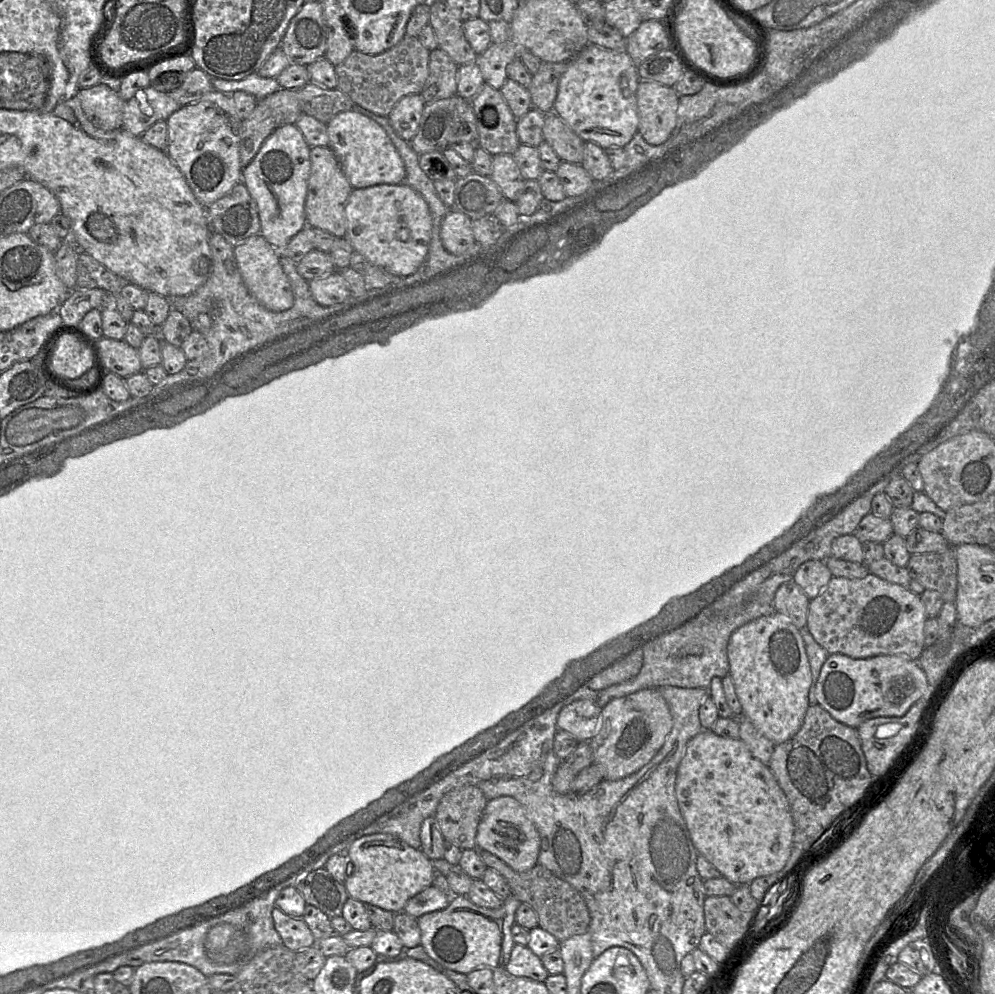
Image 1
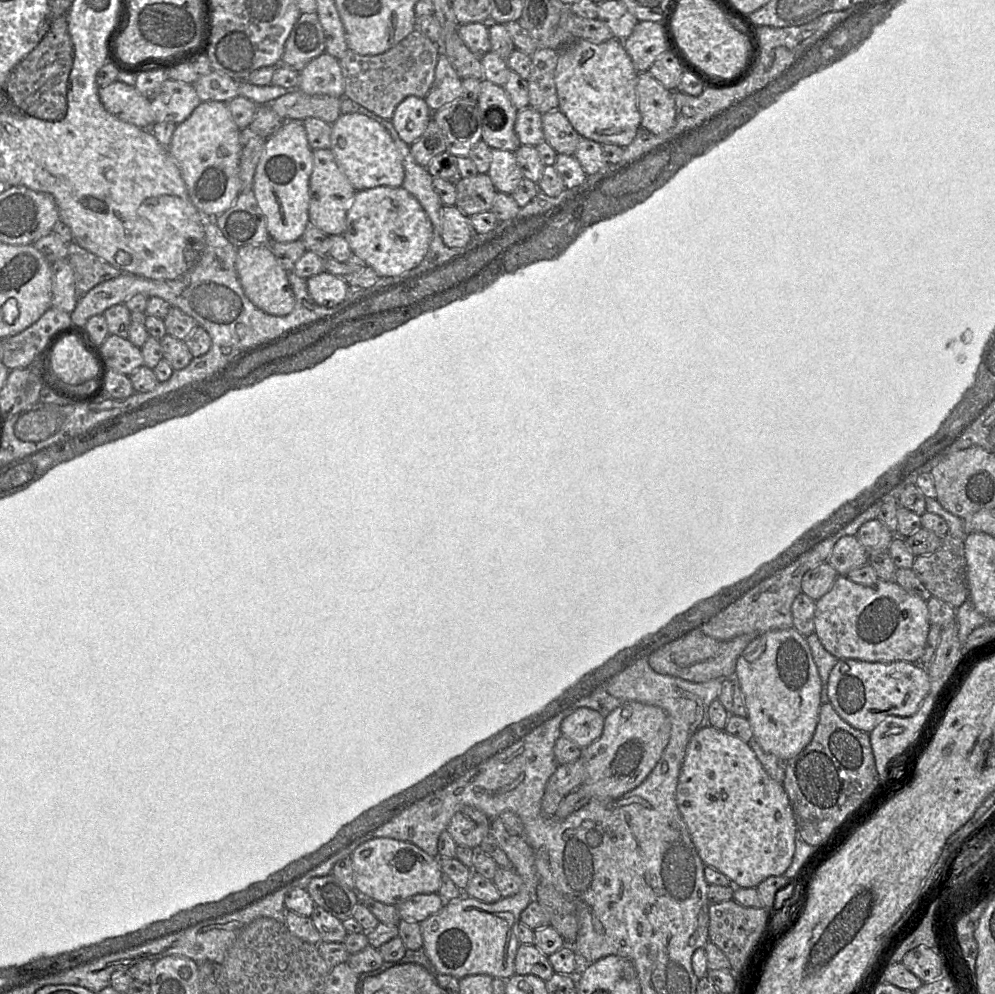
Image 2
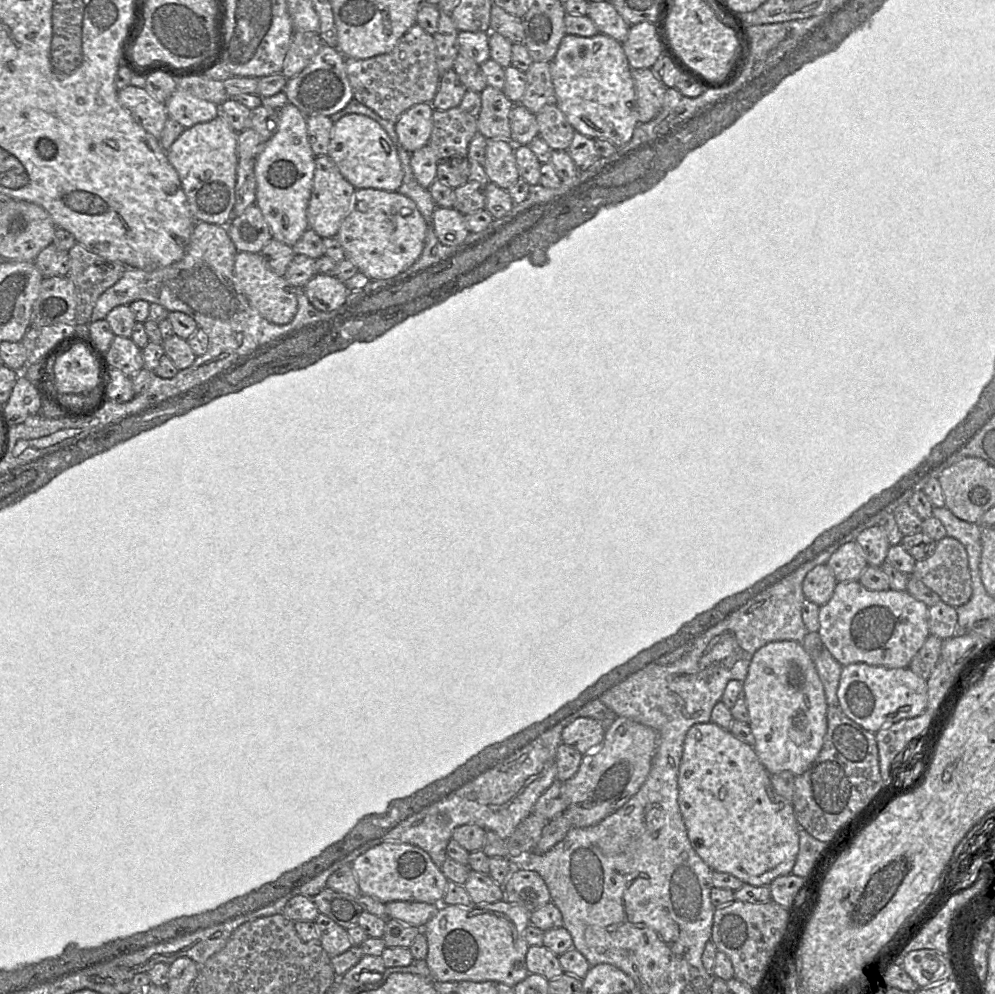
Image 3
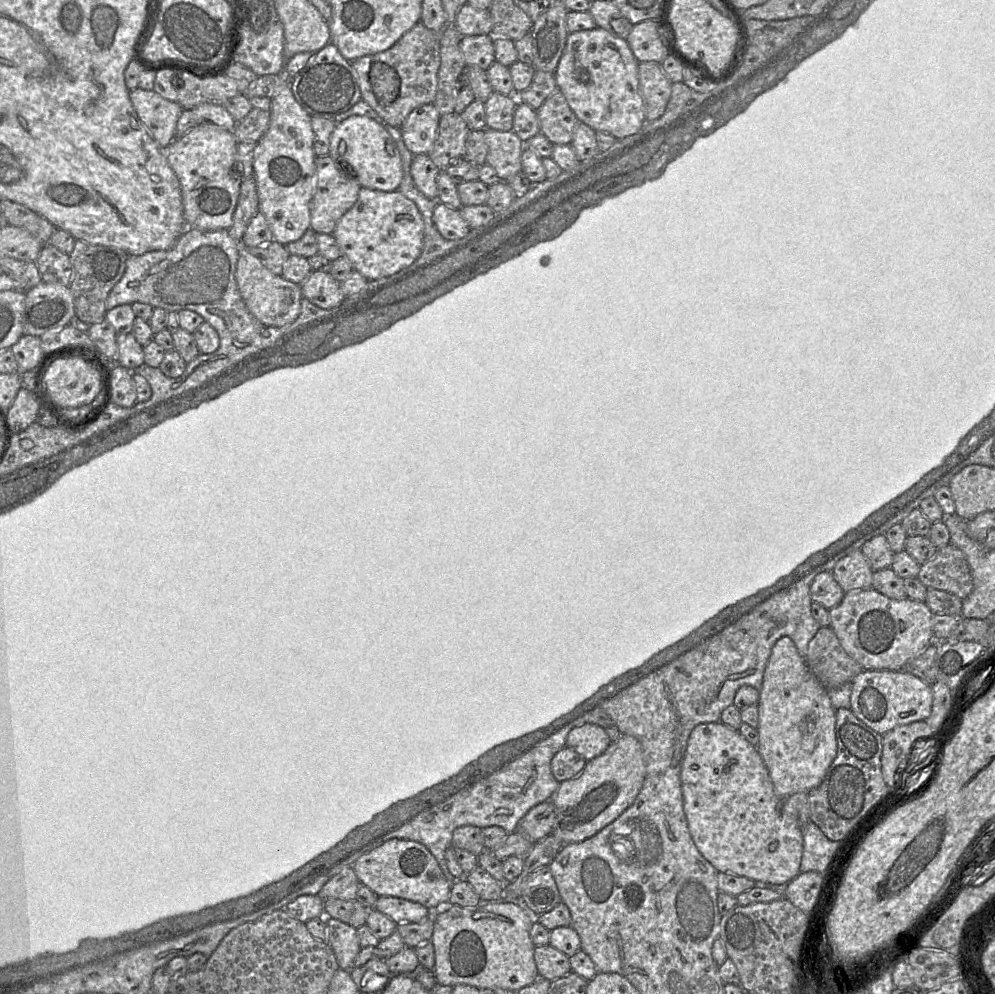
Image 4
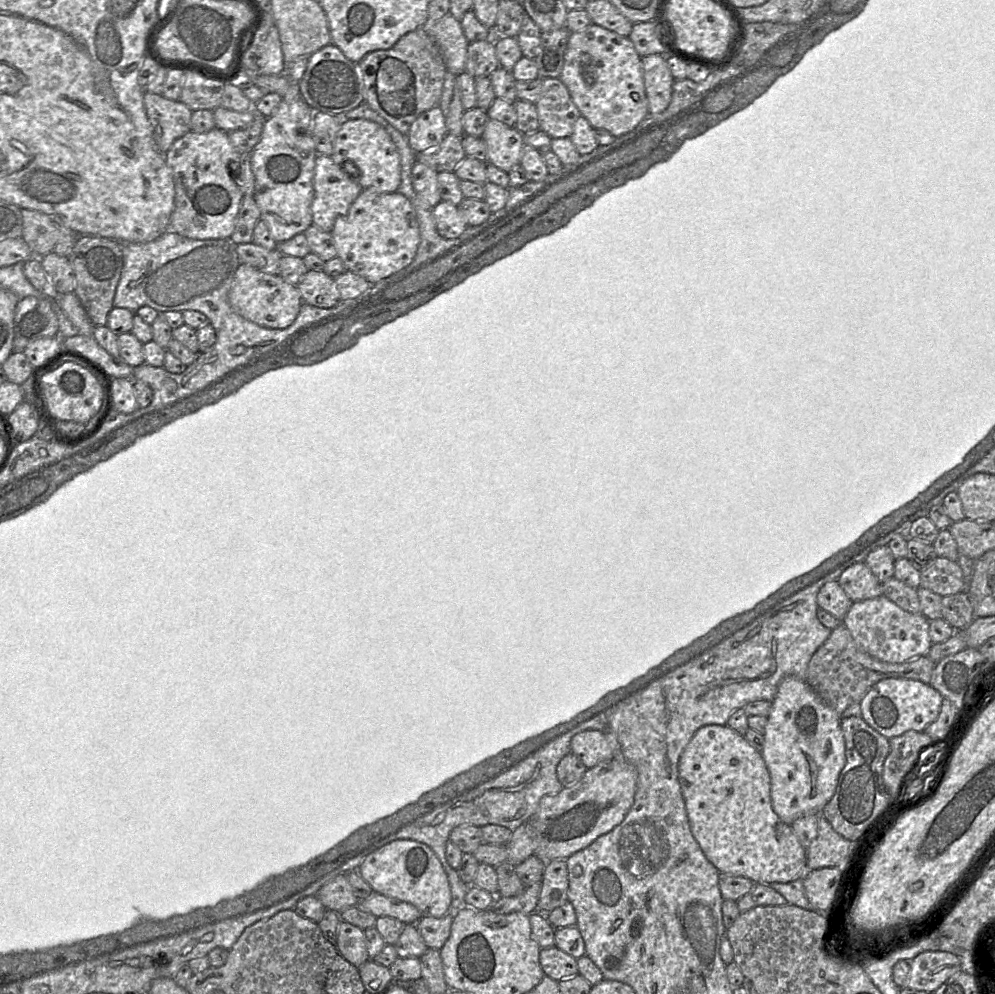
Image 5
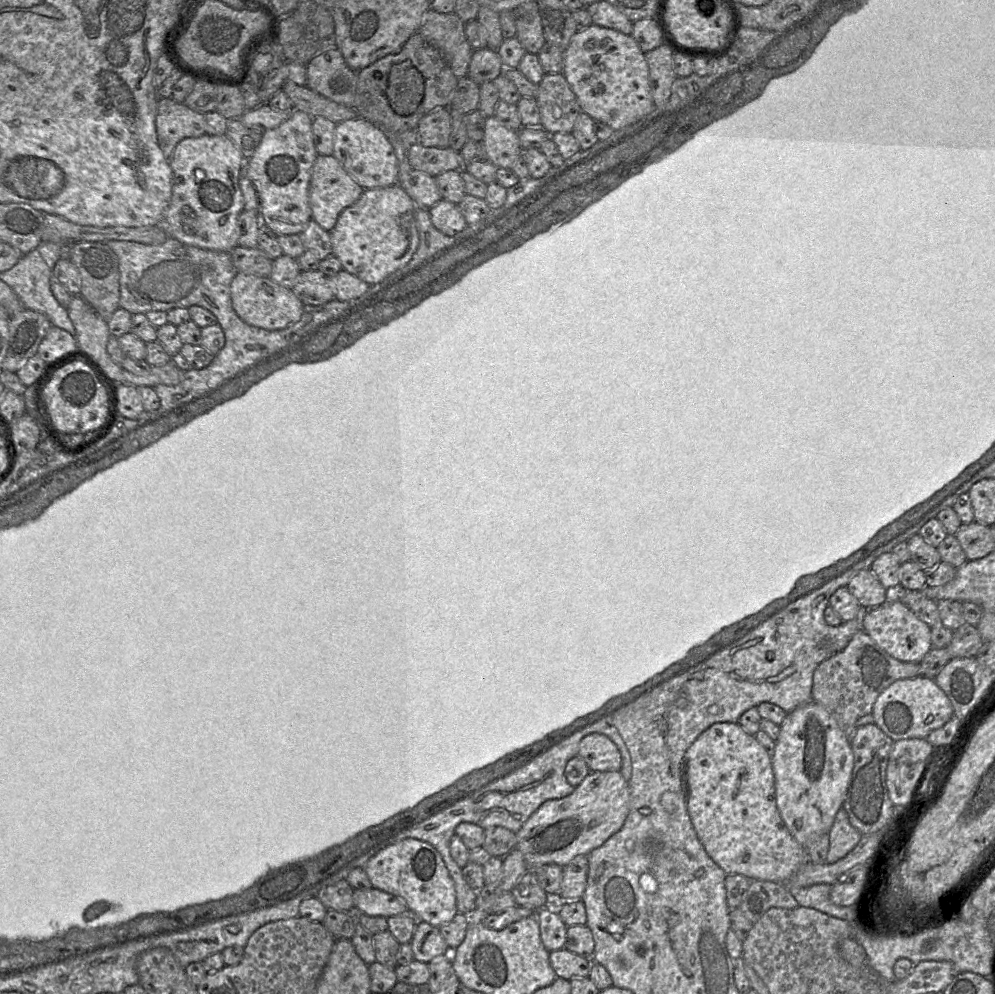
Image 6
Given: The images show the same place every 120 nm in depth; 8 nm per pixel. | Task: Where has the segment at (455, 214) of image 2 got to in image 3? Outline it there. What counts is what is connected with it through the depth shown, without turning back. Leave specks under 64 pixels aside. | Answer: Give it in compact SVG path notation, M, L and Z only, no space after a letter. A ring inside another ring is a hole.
M436 207L433 225L437 238L446 246L458 245L469 233L465 216L454 207Z

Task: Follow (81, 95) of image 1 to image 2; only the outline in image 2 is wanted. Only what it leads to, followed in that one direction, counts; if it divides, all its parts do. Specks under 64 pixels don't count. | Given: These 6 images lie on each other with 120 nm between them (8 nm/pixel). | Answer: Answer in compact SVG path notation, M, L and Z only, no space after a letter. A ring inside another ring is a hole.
M116 80L99 87L98 95L103 107L122 121L142 129L150 129L155 123L150 100L134 86Z

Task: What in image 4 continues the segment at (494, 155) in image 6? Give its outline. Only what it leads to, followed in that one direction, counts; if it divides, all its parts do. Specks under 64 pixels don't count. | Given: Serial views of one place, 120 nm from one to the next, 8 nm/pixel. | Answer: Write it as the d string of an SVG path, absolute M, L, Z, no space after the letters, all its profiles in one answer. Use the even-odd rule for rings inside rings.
M484 129L487 145L486 163L497 173L501 181L508 181L521 171L523 142L514 131Z

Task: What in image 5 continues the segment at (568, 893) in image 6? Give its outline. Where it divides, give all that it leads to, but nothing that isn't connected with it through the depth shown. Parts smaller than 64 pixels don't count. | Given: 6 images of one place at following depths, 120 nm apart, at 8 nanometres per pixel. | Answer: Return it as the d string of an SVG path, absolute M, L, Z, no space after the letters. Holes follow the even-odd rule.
M566 860L547 862L541 880L537 912L549 913L567 902L568 886Z

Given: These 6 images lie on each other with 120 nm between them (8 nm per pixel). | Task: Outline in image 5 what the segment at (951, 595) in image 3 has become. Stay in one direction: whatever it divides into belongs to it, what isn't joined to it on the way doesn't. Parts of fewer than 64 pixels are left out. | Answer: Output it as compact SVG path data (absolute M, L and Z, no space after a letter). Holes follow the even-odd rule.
M936 557L926 568L920 570L920 586L940 596L966 591L963 572L957 561Z

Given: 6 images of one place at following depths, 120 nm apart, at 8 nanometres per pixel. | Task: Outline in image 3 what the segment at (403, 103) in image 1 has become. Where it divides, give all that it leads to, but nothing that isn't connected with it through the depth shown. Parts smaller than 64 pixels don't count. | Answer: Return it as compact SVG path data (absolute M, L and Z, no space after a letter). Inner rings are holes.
M431 103L417 104L405 111L395 122L399 141L409 153L429 143L433 112Z

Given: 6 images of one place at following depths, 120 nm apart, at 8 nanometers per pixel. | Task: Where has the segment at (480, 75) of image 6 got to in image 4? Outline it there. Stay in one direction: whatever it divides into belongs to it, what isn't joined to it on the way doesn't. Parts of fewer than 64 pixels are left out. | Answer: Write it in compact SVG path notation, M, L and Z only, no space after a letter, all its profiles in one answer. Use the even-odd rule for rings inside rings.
M466 35L460 39L460 49L467 65L484 70L495 60L494 35Z

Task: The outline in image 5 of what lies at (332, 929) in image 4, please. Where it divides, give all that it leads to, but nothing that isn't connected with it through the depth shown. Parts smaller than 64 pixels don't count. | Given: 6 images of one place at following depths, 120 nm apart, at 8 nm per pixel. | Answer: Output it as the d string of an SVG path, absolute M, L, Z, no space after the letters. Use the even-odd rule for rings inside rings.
M348 922L339 923L335 947L338 954L357 968L370 959L364 930Z

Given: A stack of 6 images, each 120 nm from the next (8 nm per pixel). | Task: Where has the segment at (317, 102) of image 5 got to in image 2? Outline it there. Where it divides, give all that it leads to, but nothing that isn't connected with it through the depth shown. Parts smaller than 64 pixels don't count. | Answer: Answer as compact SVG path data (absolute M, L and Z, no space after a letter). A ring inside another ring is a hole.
M324 52L299 72L297 89L309 95L344 98L344 80L339 60Z

